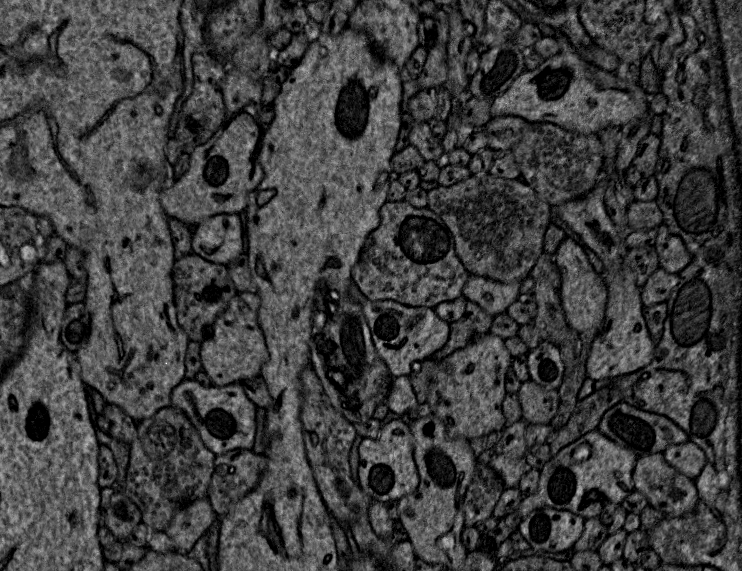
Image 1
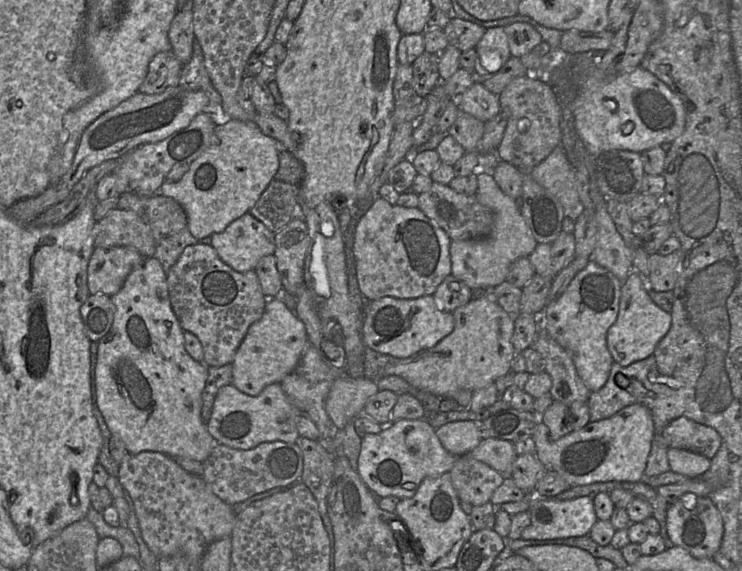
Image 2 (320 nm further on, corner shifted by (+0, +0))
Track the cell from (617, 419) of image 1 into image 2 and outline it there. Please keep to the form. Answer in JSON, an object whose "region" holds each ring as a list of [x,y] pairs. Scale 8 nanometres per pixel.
{"region":[[[686,417],[672,420],[662,430],[663,443],[670,448],[678,448],[700,453],[712,459],[718,452],[722,438],[713,427]]]}

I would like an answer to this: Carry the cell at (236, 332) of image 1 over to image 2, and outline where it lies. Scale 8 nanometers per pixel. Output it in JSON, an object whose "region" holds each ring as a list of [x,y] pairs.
{"region":[[[268,298],[262,317],[249,327],[235,354],[231,384],[256,397],[268,385],[281,383],[295,369],[308,345],[311,344],[303,322],[282,301]]]}

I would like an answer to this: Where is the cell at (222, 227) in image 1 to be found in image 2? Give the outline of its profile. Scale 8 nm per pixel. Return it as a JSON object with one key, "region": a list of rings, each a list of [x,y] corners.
{"region":[[[248,212],[223,232],[213,234],[211,246],[233,270],[247,272],[255,270],[263,257],[275,253],[275,233]]]}

